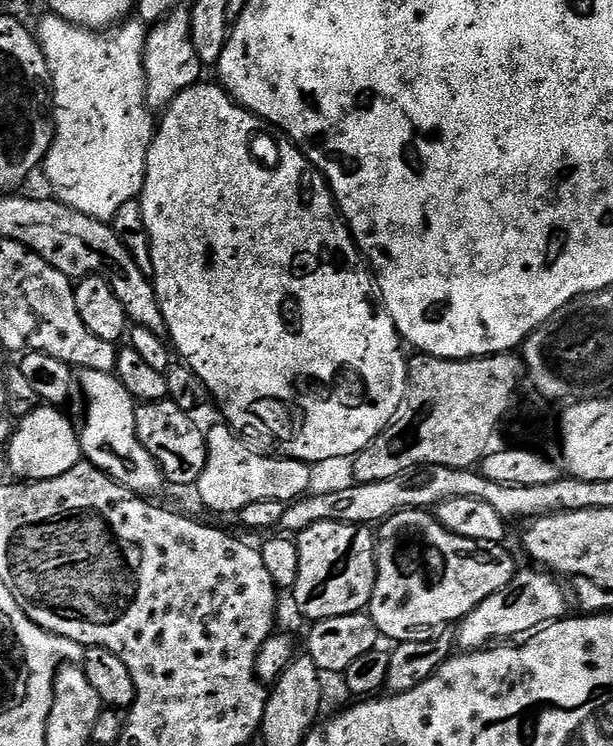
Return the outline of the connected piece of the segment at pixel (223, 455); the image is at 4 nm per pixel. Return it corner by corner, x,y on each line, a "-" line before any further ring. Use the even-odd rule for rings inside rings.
219,422
207,429
208,453
206,470
196,479
194,491
212,512
239,514
250,502
266,502
266,498
291,502
299,500
312,484
313,465
286,456
265,454
251,443
245,442
227,423

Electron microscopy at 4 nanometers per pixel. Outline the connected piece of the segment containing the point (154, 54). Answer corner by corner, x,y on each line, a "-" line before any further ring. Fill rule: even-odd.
181,6
163,20
151,25
144,38
144,77
148,107
152,110
163,110
182,90
201,83
202,65
194,54
194,42
190,38
191,11

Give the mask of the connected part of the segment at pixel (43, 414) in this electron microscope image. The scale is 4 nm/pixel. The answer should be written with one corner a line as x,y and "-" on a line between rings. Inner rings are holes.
39,406
25,415
17,428
11,433
6,445
8,464
12,467
13,477
24,482
49,480
66,474
76,464
81,463
80,438
77,425
72,425
56,406

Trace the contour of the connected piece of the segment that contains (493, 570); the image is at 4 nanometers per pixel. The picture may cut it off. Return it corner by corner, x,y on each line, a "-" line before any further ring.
402,508
394,513
379,525
378,531
375,533
376,538
376,585
372,591
372,603
370,605
370,615
374,626
380,631
381,637
392,639
392,642
399,642
409,639
419,628
428,628
427,630
436,630
441,626
452,626
457,622
469,616
470,613
482,602
486,602
486,598
490,598
490,594
494,594
498,590
502,590
502,586
506,586
512,581
513,576
518,571
518,565
512,561
510,553
504,549
503,543
491,544
490,542
478,542
470,538
462,538
458,534
454,534
450,530
446,530
446,526
442,526
436,520
435,515
431,511
422,508

